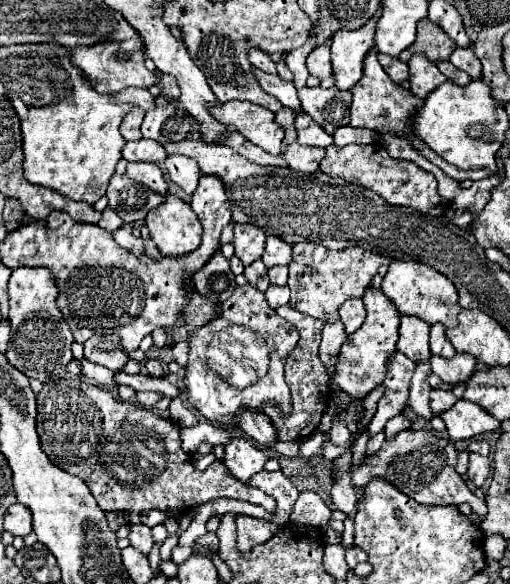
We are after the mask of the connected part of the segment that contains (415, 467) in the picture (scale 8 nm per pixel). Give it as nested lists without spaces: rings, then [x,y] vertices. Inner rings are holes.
[[[403,430],[395,438],[385,440],[381,450],[371,458],[365,456],[361,466],[353,468],[353,484],[355,488],[365,486],[371,478],[379,476],[399,488],[403,494],[413,498],[419,504],[463,504],[469,502],[473,512],[485,518],[485,502],[479,500],[467,486],[467,480],[455,472],[459,452],[453,442],[445,436],[439,436],[431,430]]]

